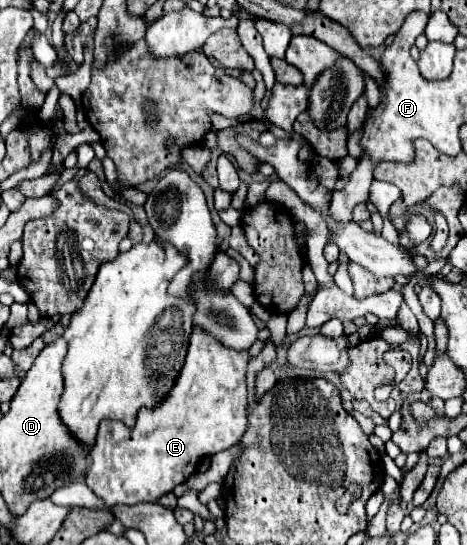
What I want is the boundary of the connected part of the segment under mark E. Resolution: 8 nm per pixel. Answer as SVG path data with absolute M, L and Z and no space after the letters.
M193 329L189 353L175 387L167 399L155 409L141 409L133 427L125 427L117 421L101 421L95 451L91 451L91 465L85 475L87 487L103 499L105 507L135 505L141 501L157 501L161 495L173 491L187 479L187 471L195 469L205 455L215 455L235 445L247 429L247 385L245 369L249 363L247 351L233 351L221 345L215 337L201 329Z

